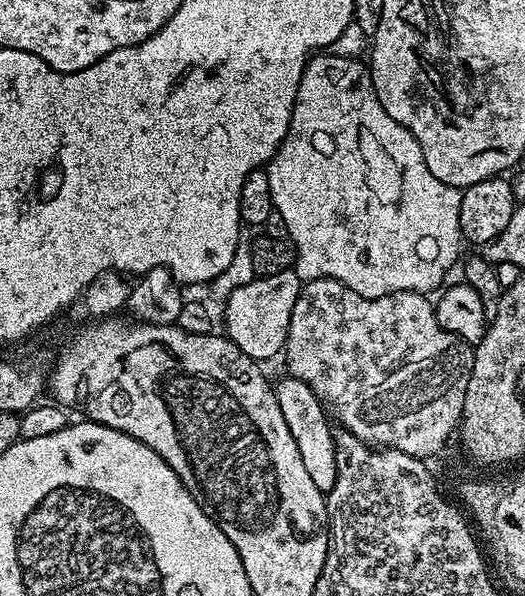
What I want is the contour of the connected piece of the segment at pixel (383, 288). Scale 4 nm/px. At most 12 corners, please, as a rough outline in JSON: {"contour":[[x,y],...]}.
{"contour":[[361,58],[307,62],[265,172],[304,281],[430,293],[462,191]]}

